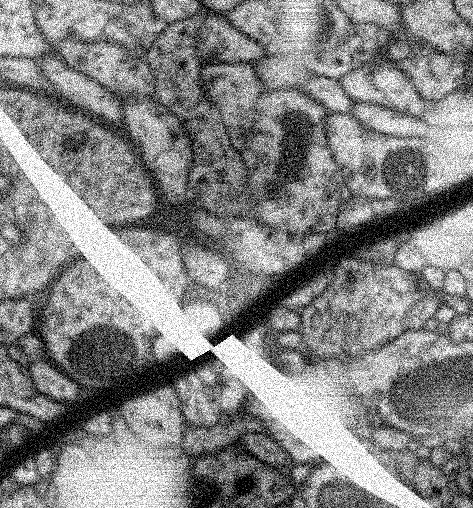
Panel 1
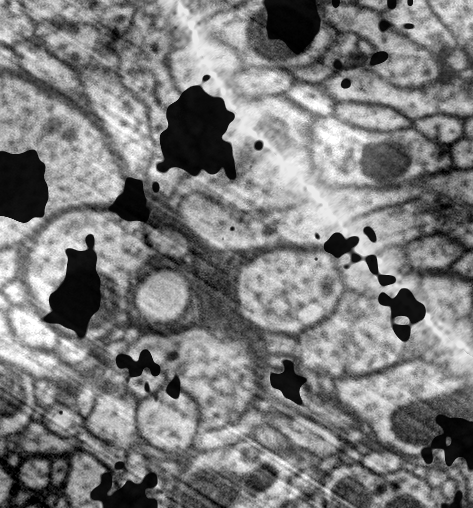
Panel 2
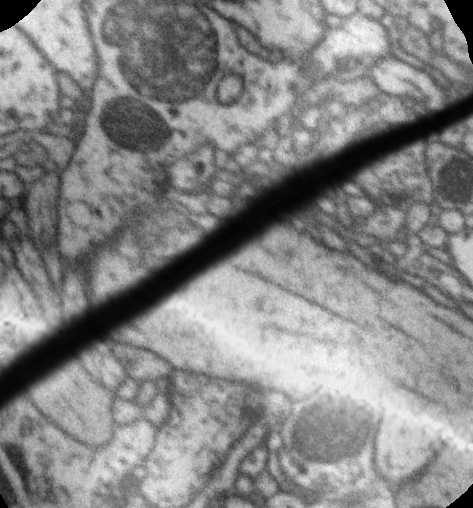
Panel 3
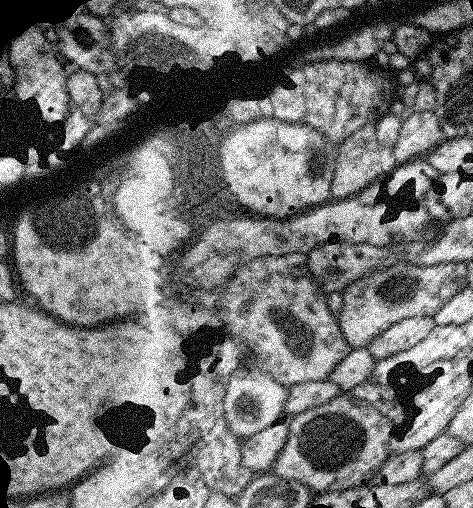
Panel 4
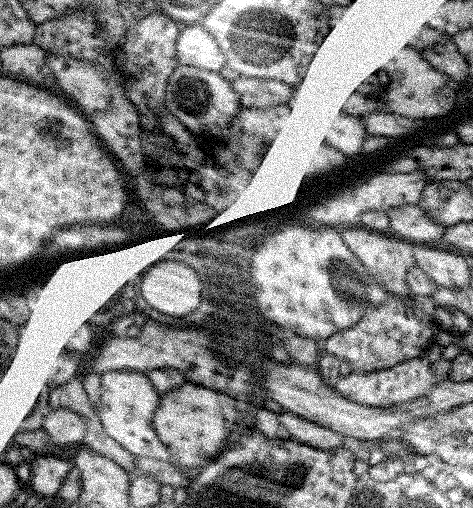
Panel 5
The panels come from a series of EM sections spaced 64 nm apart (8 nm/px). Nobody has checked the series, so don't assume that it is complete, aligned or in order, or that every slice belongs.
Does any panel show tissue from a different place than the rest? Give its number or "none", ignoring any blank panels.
3

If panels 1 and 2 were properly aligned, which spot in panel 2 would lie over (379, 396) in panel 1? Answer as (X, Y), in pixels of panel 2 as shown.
(379, 423)

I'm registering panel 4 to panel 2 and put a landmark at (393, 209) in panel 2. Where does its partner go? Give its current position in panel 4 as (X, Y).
(393, 238)

